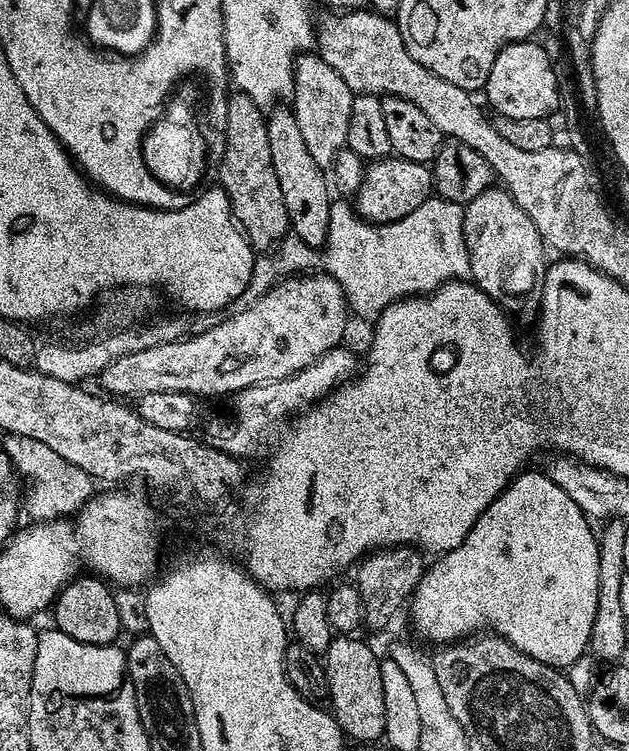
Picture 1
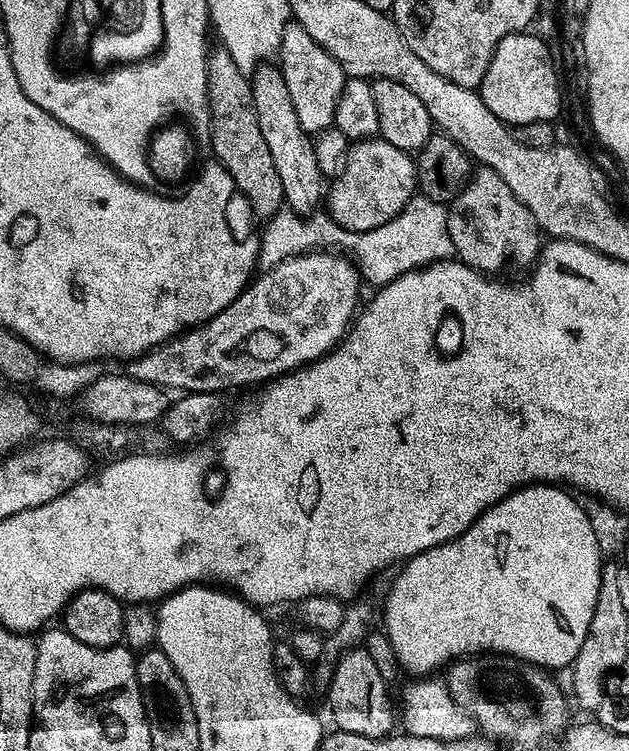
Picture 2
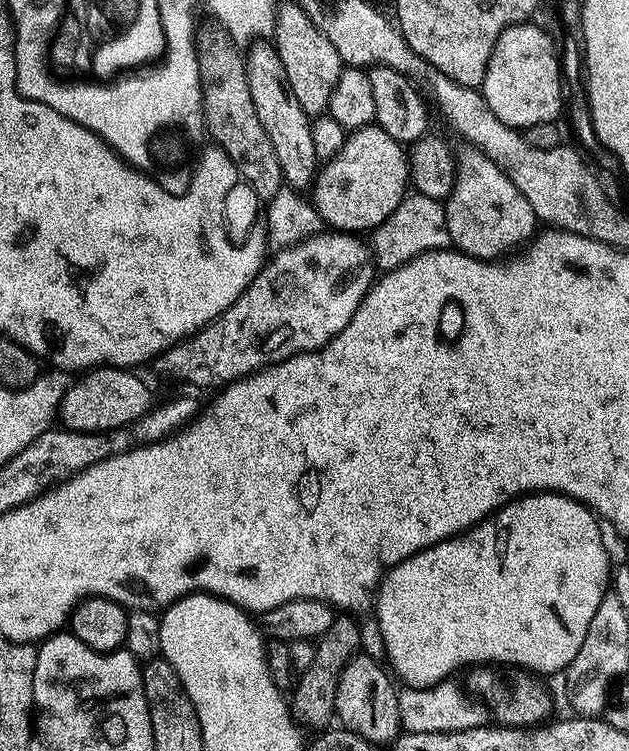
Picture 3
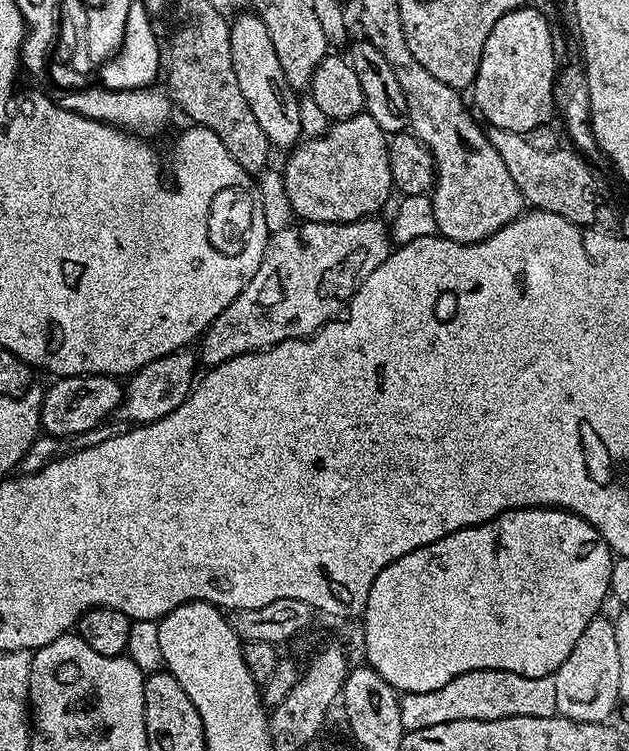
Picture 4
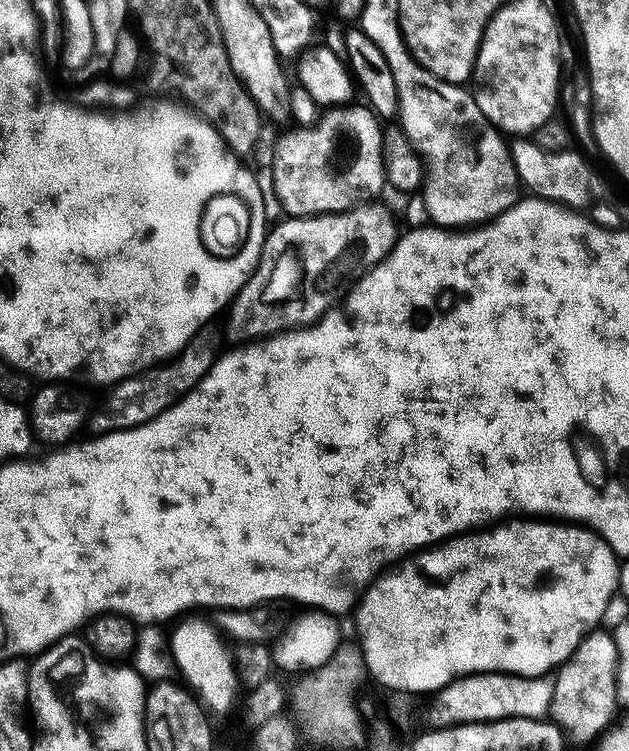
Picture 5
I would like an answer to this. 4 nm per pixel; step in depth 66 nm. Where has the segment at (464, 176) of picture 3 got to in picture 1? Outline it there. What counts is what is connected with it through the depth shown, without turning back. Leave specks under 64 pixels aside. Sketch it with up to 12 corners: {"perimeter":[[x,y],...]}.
{"perimeter":[[500,186],[463,205],[471,283],[540,311],[546,245]]}

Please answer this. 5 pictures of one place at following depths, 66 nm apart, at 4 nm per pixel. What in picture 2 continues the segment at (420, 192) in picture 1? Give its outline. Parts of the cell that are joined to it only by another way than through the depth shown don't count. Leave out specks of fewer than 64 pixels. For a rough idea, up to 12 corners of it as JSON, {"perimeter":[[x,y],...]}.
{"perimeter":[[383,138],[358,140],[326,188],[351,232],[397,219],[416,165]]}

